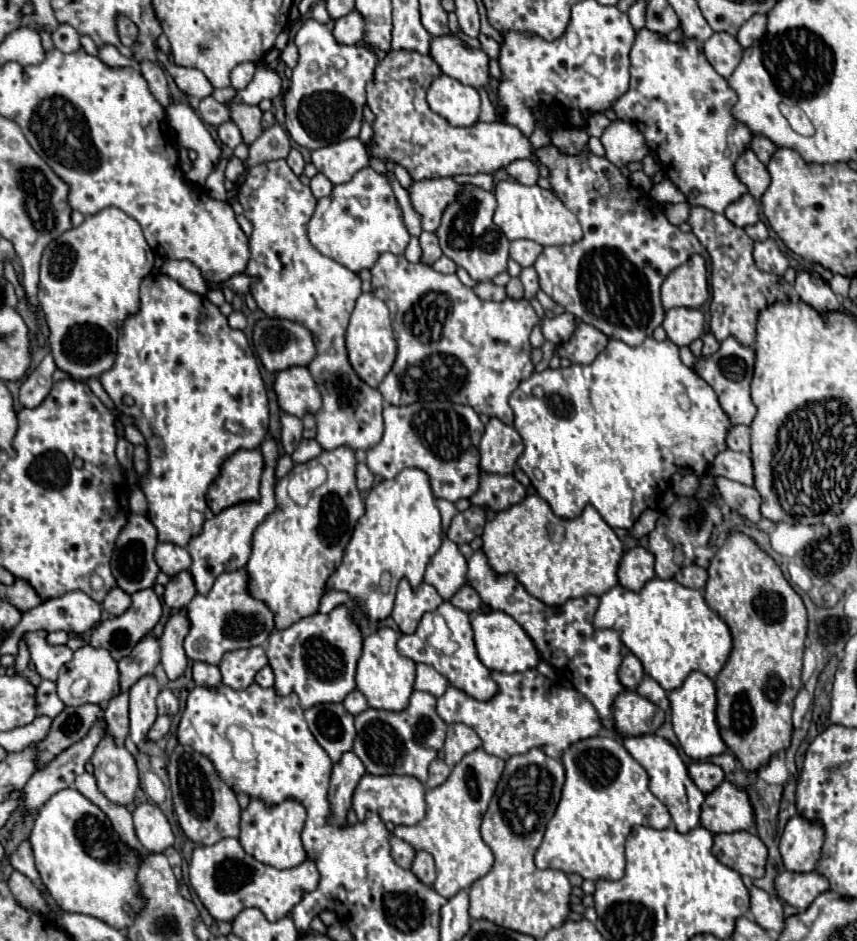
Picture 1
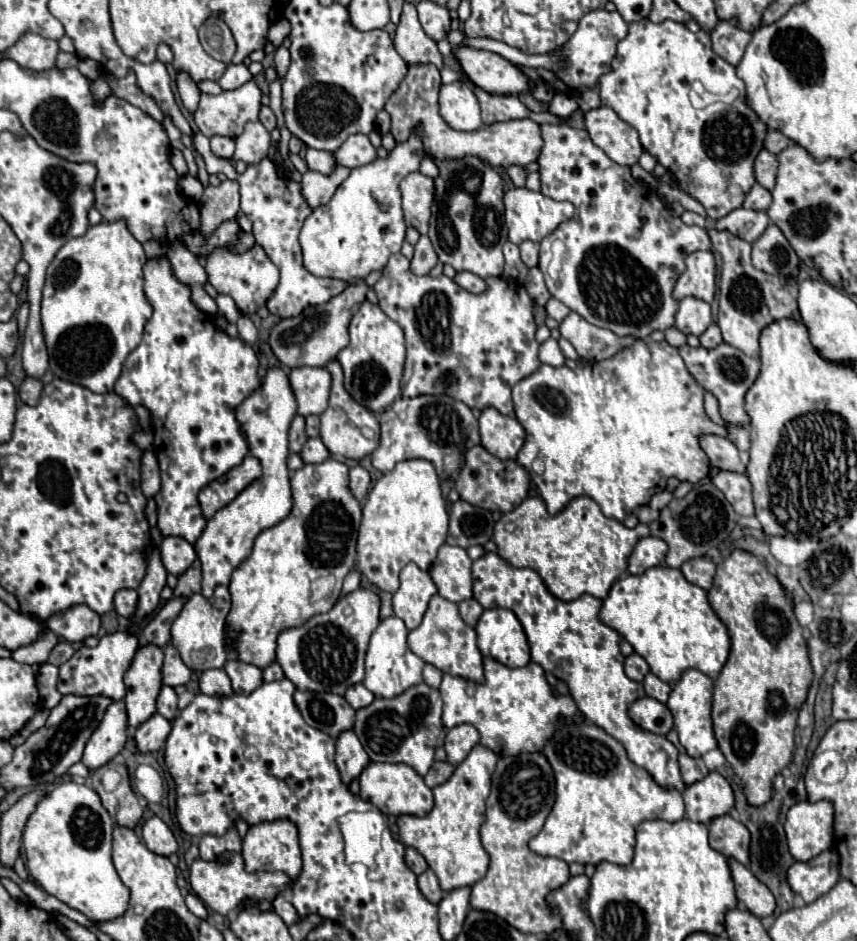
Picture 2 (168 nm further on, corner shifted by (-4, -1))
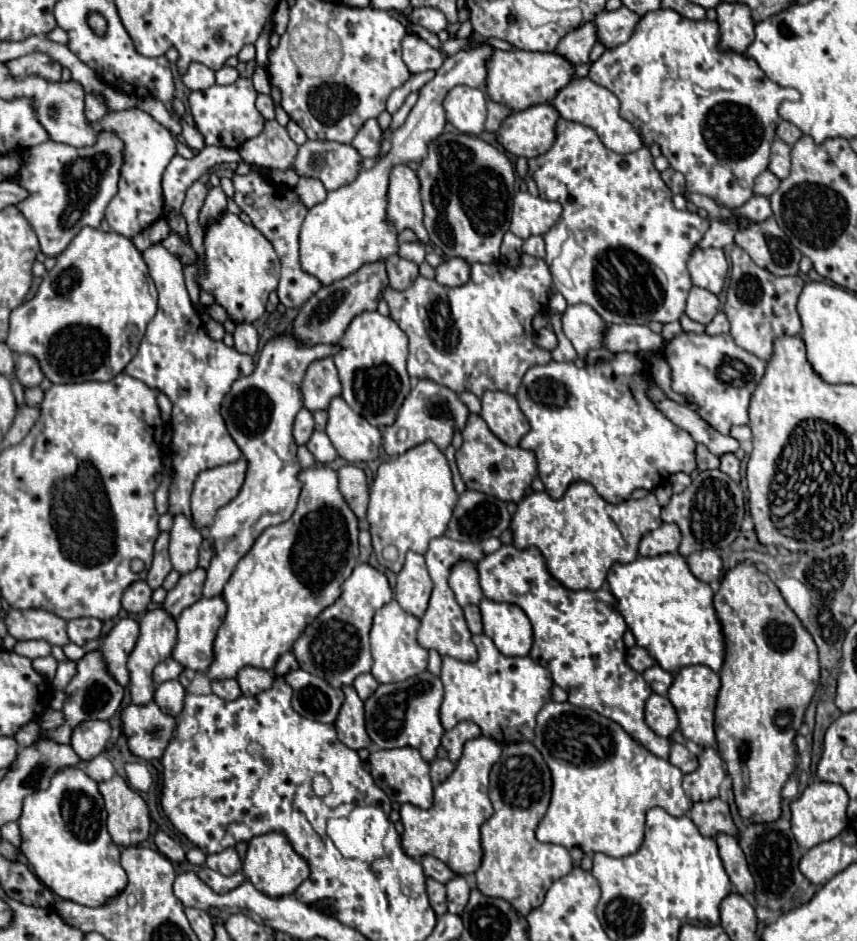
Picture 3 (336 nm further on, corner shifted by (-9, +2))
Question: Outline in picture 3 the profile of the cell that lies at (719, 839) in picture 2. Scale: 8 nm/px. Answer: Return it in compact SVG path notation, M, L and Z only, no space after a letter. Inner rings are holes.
M720 798L694 804L692 820L698 826L698 830L708 838L716 838L718 834L730 834L730 836L738 838L738 830L734 830L734 820L730 816L730 808Z

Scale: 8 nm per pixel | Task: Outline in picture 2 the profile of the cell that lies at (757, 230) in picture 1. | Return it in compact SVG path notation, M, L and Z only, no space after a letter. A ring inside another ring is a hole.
M733 209L731 213L719 217L713 223L713 229L717 231L729 231L747 243L753 243L769 225L769 217L765 211L753 211L753 209Z

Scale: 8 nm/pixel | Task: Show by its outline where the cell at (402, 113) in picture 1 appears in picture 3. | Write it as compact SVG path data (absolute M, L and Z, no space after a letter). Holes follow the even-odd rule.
M538 104L524 112L514 112L500 124L498 142L514 156L536 158L552 146L556 120L558 112L552 104Z

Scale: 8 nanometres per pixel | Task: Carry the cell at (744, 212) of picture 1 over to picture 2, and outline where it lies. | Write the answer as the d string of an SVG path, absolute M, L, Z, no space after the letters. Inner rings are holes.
M755 183L755 185L751 187L751 191L747 193L743 207L747 207L747 209L757 209L757 211L767 211L769 205L771 205L771 193L769 193L763 185Z

